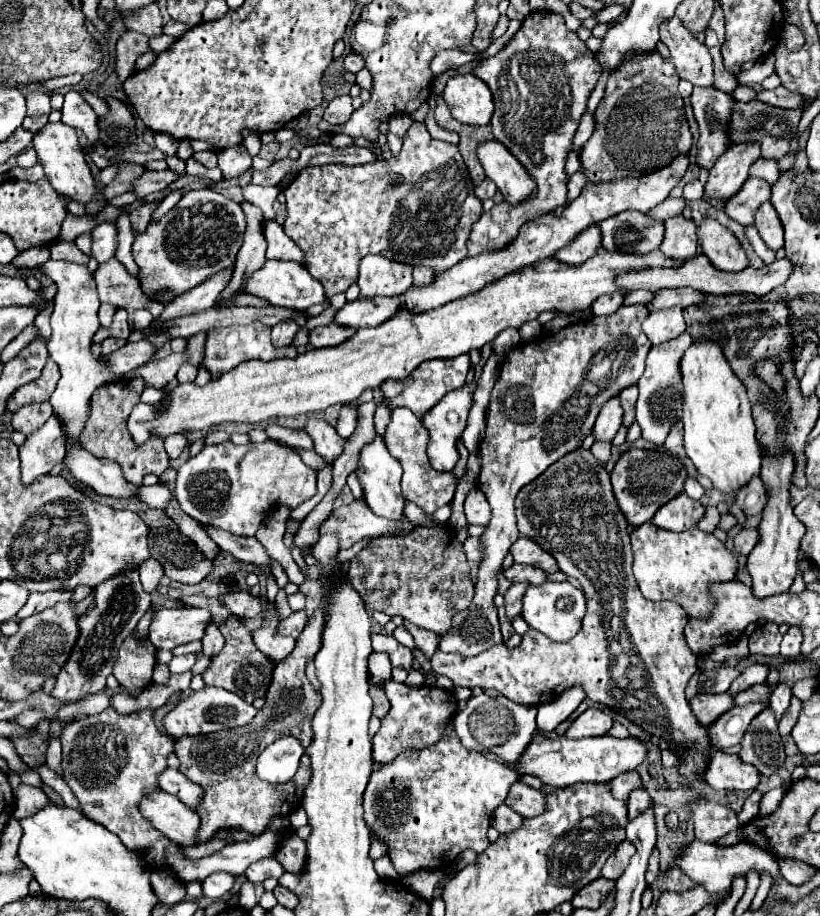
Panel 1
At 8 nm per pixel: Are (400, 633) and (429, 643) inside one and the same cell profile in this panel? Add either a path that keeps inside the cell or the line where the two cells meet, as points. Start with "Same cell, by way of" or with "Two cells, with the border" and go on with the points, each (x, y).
Two cells, with the border (404, 625), (407, 628), (407, 631), (409, 631), (409, 633), (413, 635), (413, 639), (415, 639), (415, 643), (417, 644), (418, 648)

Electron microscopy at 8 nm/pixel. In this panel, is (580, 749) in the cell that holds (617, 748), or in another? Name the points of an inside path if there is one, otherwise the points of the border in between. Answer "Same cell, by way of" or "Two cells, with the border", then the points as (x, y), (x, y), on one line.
Same cell, by way of (601, 745)

